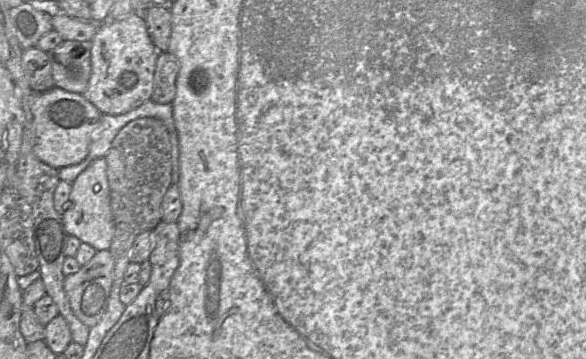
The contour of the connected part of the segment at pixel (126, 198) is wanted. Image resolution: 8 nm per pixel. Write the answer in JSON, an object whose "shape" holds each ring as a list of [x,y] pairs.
{"shape":[[[155,117],[130,121],[116,135],[105,158],[114,220],[114,236],[109,248],[114,258],[113,281],[122,286],[136,237],[144,231],[153,231],[162,221],[163,197],[172,185],[172,150],[168,129],[162,120]]]}

